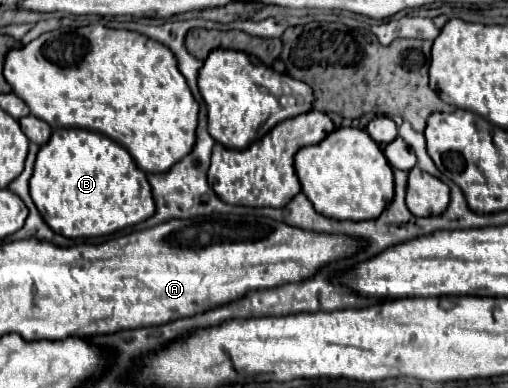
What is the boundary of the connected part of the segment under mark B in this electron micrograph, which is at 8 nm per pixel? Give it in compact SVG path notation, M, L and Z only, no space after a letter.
M54 129L46 145L40 147L36 155L34 173L30 179L30 195L44 221L64 237L100 237L112 231L126 229L140 221L146 221L154 213L154 199L146 173L138 169L130 153L116 141L86 129Z

